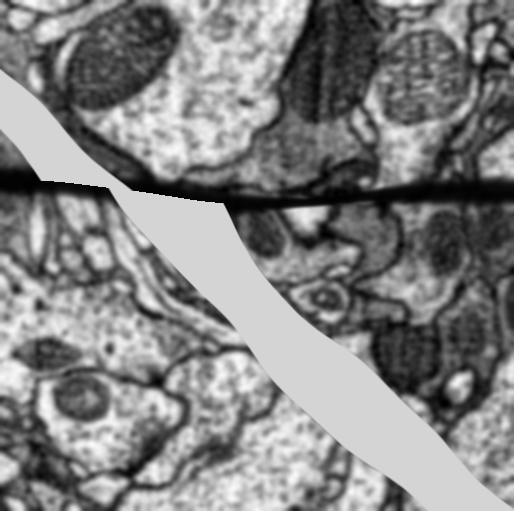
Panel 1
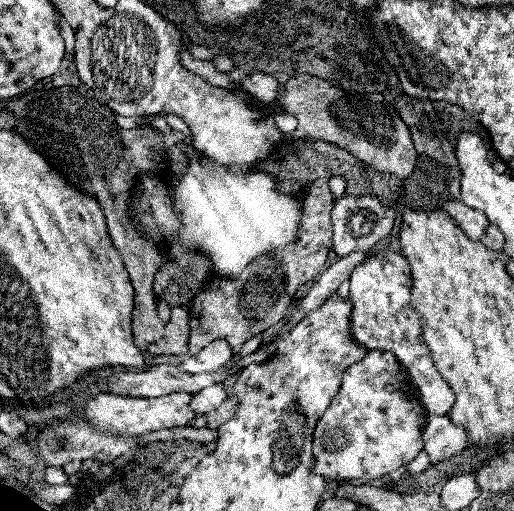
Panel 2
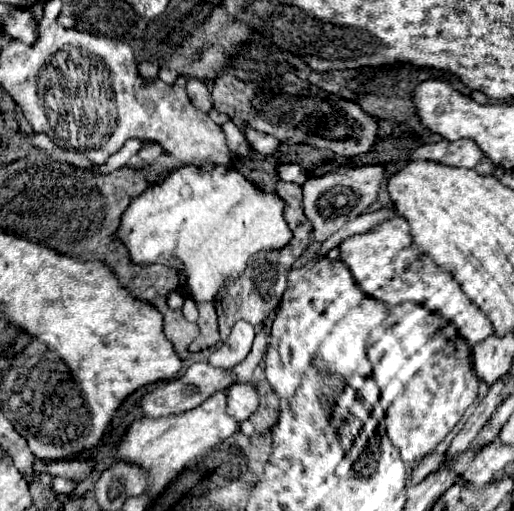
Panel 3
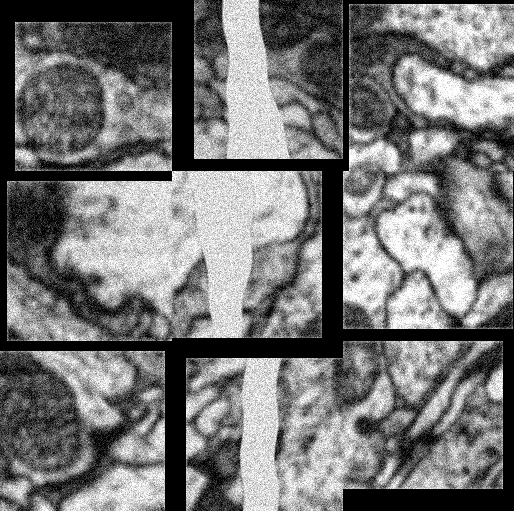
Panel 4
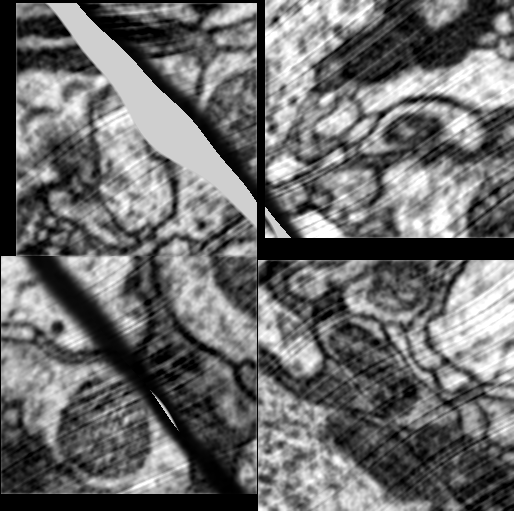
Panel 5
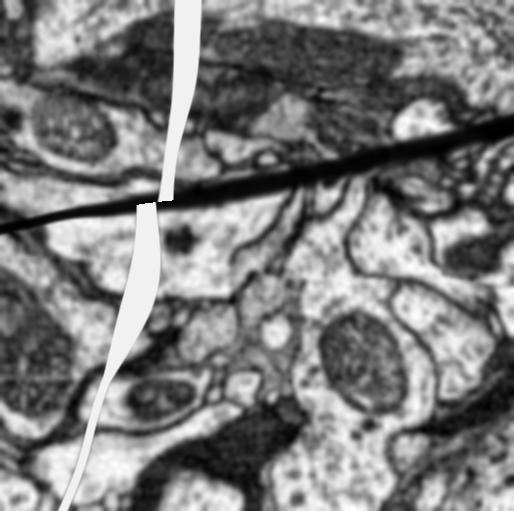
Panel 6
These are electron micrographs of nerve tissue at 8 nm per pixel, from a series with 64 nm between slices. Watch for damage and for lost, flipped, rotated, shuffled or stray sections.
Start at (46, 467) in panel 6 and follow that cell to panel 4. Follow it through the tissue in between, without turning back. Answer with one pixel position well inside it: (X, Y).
(120, 499)

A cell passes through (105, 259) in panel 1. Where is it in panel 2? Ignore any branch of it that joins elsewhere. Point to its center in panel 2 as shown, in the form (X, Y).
(210, 398)

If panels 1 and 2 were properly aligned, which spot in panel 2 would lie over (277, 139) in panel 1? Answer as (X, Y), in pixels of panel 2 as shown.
(126, 213)

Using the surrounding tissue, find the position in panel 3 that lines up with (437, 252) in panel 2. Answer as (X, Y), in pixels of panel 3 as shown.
(428, 190)

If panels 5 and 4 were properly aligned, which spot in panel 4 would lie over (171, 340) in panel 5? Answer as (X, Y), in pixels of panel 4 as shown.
(17, 248)

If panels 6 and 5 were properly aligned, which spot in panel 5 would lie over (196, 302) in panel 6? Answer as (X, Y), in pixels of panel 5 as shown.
(338, 220)

